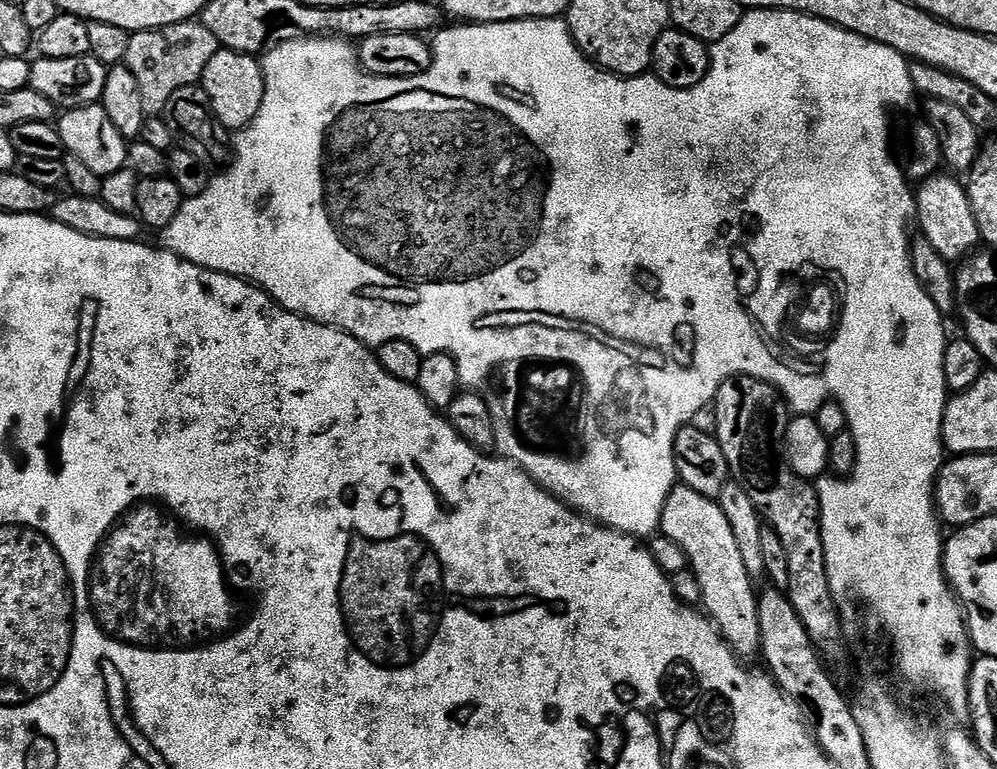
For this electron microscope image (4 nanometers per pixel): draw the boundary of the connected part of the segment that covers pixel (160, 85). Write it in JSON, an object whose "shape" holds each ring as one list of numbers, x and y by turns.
{"shape":[[196,18,131,33,123,67,128,68,138,82,145,113,163,113,166,102,170,102,177,90,199,85,206,66,210,66,210,58,214,58,221,48,218,38,214,38,214,34,210,34,210,30,206,30,206,26]]}

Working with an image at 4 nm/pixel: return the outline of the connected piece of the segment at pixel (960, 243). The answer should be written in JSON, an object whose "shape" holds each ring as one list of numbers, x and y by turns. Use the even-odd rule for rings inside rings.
{"shape":[[933,174,923,184,919,185,914,192,916,198,915,219,918,224,920,220,919,235,927,238,930,246,934,246,934,250,938,250,938,254,942,254,942,258,946,258,949,262,963,261,969,254,975,253,981,243,978,222,974,218,974,210,970,206,967,187,961,181,959,184,955,179,959,180,952,174]]}

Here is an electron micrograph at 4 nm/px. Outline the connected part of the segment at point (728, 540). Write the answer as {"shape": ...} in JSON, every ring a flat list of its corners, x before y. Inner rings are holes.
{"shape":[[677,486,666,498,659,531,686,554,688,567,695,574,700,587,703,611,715,624,724,641,737,656,755,657,760,650,756,605,758,592,752,589,753,577,746,570,746,562,742,562,738,542,734,542,734,530,730,530,730,522,726,522,726,514,722,514,719,503,711,496,703,496,689,488]]}

